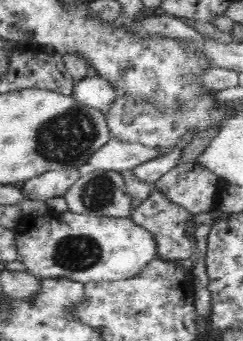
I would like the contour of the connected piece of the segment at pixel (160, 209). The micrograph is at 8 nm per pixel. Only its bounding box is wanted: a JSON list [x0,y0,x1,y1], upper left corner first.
[130,185,196,261]

